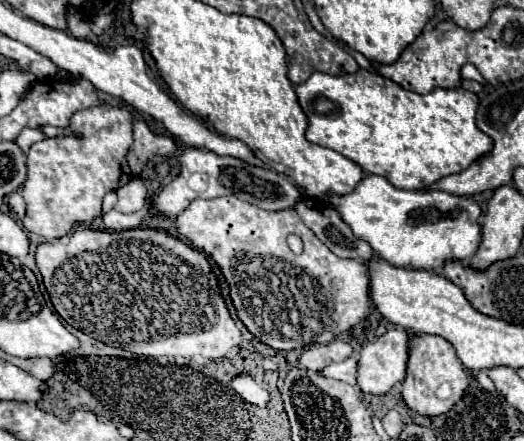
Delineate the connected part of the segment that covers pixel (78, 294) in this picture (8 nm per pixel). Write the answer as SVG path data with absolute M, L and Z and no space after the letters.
M76 229L72 235L42 243L36 249L36 265L42 273L44 287L56 313L72 327L110 345L122 347L136 355L150 357L184 357L194 355L218 359L242 341L240 329L230 317L220 297L218 279L204 253L198 253L166 231L128 229L128 231L94 231Z

